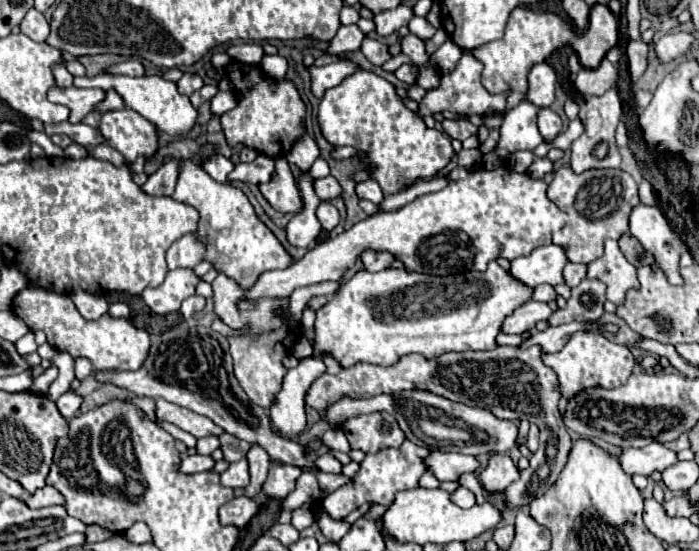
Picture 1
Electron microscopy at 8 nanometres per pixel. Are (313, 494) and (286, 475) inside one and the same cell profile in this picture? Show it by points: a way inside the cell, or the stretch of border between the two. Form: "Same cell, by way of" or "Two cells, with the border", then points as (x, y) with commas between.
Two cells, with the border (282, 500), (285, 500), (287, 495), (295, 490), (297, 479), (301, 476), (302, 471)

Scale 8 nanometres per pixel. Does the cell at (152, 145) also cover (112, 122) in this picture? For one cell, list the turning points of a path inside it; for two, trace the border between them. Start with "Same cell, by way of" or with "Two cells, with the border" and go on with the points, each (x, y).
Same cell, by way of (114, 135)

